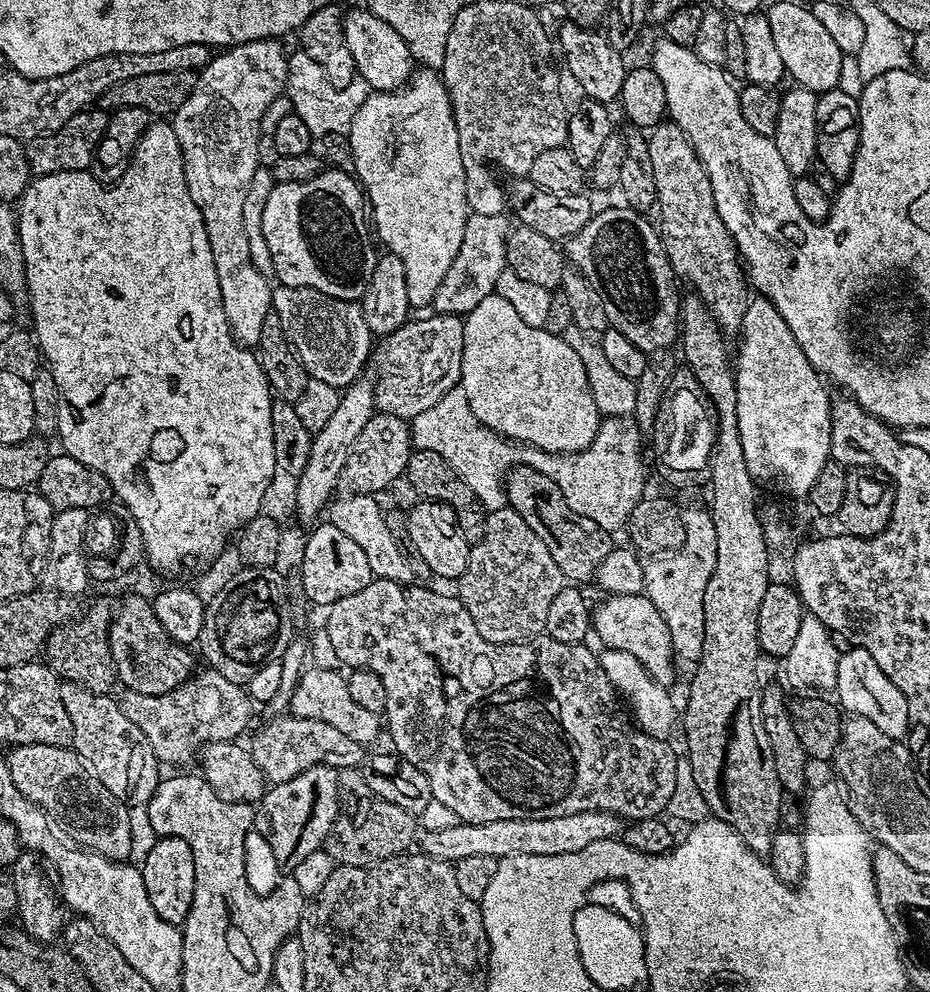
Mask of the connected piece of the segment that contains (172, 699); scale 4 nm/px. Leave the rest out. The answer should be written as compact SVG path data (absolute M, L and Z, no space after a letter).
M211 670L197 671L182 686L170 690L170 694L147 696L137 692L123 693L122 707L126 718L146 734L156 759L161 765L188 764L197 759L204 745L213 740L235 741L236 736L252 720L254 701L241 685L222 678Z

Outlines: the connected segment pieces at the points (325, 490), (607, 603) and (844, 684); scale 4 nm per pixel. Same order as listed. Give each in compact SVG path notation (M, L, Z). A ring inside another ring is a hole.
M361 378L341 391L339 404L333 417L326 422L322 430L312 437L310 457L306 467L297 478L295 517L307 526L313 525L325 511L341 483L342 470L345 469L350 447L362 432L370 418L375 415L375 383ZM338 488L338 489L336 489ZM320 514L320 517L318 517Z
M609 595L604 598L600 608L598 604L594 612L594 632L595 635L600 635L604 648L626 650L626 654L634 654L634 658L642 662L642 666L650 674L650 678L654 678L654 682L671 685L671 680L676 676L677 661L674 659L670 630L667 629L662 614L654 606L654 602L648 600L647 595Z
M849 647L847 651L839 653L837 662L834 696L839 707L853 716L870 718L870 722L874 722L874 726L878 726L882 734L890 734L890 738L903 741L908 734L908 716L906 699L903 698L901 690L894 686L894 682L886 674L882 674L878 662L874 662L874 658L870 658L864 648Z

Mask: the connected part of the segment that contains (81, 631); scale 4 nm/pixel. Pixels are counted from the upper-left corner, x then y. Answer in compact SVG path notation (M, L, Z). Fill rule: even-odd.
M100 596L81 614L80 620L78 616L78 618L73 618L57 626L48 636L48 643L44 645L43 655L48 656L47 667L51 668L61 681L69 684L81 684L83 688L91 692L111 693L113 691L111 688L117 687L118 684L114 658L110 652L110 628L113 615L114 604L111 604L106 597Z

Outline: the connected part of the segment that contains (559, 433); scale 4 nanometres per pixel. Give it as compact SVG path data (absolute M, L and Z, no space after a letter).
M495 294L482 298L482 302L463 317L463 322L464 349L459 387L464 388L471 410L485 427L497 436L551 453L584 451L595 441L602 415L594 404L581 359L562 336L550 334L544 327L526 326L510 302Z

